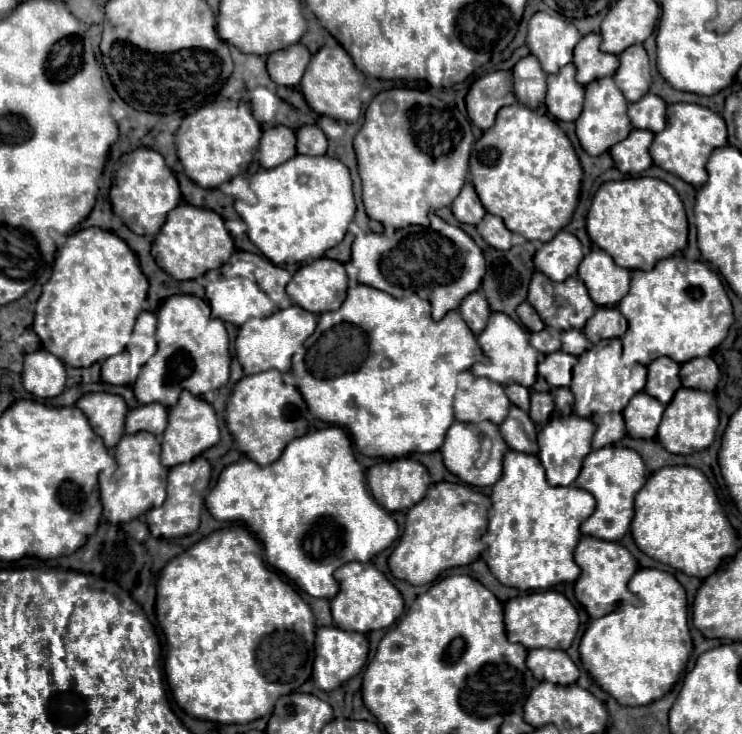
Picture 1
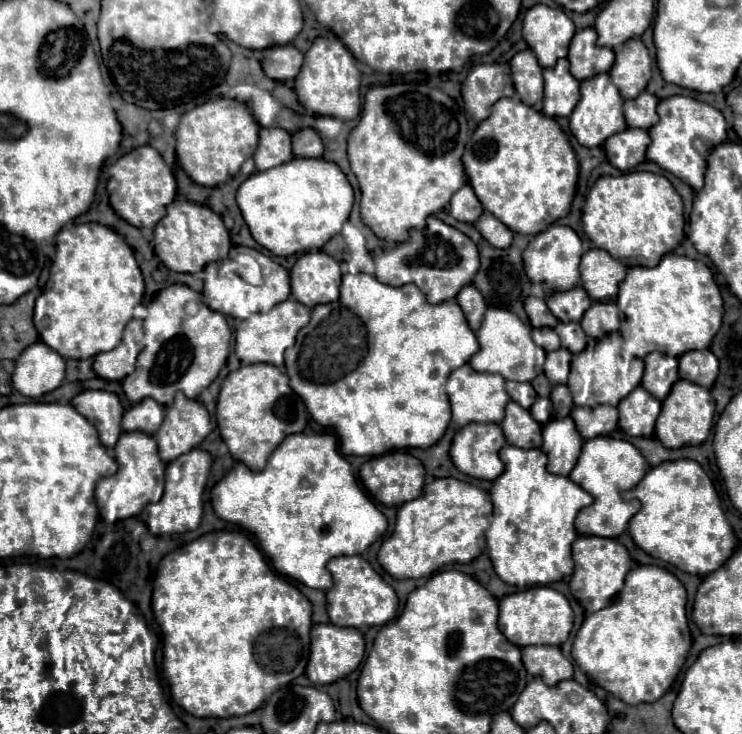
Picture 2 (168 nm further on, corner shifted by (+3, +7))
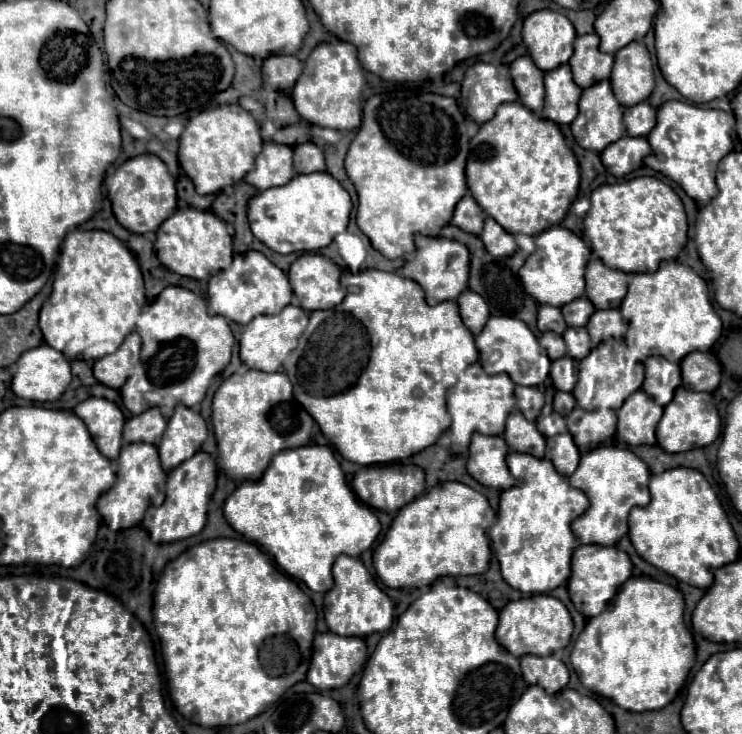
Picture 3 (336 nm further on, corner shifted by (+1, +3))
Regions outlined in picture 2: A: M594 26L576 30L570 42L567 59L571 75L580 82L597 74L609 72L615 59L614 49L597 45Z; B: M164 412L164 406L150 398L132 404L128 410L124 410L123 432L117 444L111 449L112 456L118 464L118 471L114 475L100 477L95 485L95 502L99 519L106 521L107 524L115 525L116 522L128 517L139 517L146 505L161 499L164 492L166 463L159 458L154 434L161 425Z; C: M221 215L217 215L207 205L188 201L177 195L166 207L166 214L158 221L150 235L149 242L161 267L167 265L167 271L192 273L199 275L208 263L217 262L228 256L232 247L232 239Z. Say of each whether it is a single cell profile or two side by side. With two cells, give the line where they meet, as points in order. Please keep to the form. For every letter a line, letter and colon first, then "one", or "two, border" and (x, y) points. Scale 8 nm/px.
A: one
B: two, border (123, 431), (143, 430), (153, 436)
C: one

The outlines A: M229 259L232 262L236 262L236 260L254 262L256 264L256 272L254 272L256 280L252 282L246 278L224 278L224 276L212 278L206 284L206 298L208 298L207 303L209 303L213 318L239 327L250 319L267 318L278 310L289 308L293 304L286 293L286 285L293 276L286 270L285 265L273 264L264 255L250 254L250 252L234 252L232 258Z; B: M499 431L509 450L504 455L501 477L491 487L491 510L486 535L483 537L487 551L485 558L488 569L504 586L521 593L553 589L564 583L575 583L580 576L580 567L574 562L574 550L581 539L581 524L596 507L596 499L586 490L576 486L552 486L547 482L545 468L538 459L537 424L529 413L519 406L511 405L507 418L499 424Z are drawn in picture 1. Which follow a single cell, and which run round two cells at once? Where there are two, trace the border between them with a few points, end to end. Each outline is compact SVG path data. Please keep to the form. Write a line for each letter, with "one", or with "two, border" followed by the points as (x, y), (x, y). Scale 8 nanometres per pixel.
A: one
B: two, border (509, 449), (523, 451), (536, 455)

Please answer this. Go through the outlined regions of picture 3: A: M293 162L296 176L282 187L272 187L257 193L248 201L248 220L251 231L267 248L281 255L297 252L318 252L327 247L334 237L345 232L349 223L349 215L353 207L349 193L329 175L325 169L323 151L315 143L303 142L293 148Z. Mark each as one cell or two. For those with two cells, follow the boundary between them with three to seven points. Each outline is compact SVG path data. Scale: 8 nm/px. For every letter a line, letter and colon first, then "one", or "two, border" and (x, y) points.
A: two, border (325, 171), (318, 170), (296, 175)

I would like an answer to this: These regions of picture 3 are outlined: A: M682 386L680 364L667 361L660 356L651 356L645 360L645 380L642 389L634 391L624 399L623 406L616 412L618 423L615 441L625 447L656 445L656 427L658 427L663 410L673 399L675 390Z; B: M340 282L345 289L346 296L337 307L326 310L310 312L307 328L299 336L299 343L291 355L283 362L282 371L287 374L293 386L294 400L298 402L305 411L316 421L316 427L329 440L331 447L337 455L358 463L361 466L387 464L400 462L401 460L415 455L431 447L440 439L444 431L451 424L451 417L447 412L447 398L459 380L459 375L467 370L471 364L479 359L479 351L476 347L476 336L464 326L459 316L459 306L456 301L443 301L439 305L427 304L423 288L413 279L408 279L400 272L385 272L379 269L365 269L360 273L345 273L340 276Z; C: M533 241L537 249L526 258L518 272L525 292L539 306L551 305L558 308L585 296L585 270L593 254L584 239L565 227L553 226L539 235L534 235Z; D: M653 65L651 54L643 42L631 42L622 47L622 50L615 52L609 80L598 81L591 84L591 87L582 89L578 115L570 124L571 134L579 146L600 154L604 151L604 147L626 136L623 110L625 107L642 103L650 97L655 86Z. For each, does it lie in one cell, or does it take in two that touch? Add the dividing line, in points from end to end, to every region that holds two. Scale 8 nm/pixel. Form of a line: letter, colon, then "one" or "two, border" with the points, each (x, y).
A: two, border (641, 389), (653, 399), (664, 407)
B: one
C: one
D: two, border (609, 80), (613, 94), (623, 108)

